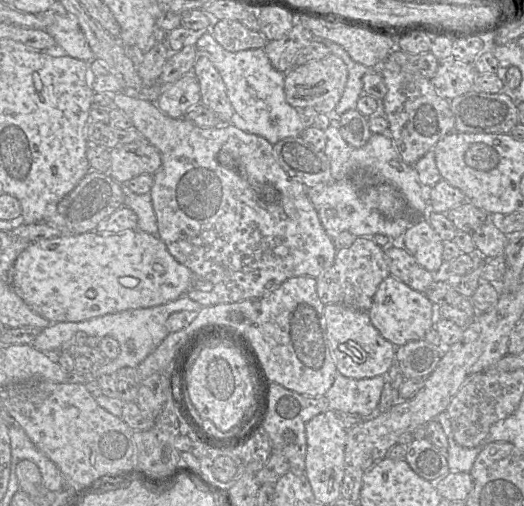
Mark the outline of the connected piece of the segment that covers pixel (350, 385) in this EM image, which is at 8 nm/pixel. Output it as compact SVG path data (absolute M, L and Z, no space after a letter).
M337 372L326 397L329 410L357 413L362 417L372 417L378 412L378 404L386 381L386 376L353 379Z

